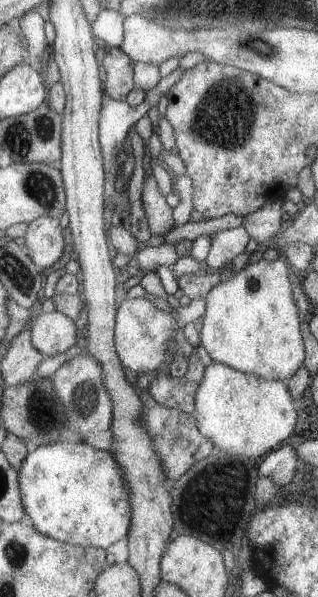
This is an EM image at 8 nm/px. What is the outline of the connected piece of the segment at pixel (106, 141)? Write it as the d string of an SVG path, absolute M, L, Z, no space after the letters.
M180 68L174 69L170 74L163 76L152 90L148 90L145 92L145 97L143 98L140 104L136 105L136 107L128 106L125 101L118 102L112 100L106 92L102 91L102 106L100 107L99 117L98 117L98 142L101 150L102 156L102 168L104 170L104 186L102 194L105 196L108 203L111 203L113 209L118 210L120 218L123 220L122 223L125 225L126 217L130 214L130 204L128 202L127 196L123 196L114 190L114 182L116 178L116 170L118 170L117 163L120 161L123 156L121 154L123 139L127 136L127 130L130 128L132 121L139 119L141 116L144 116L148 110L154 109L158 100L160 100L160 96L164 95L168 88L172 86L178 79L181 78L181 74L183 72L180 71Z

